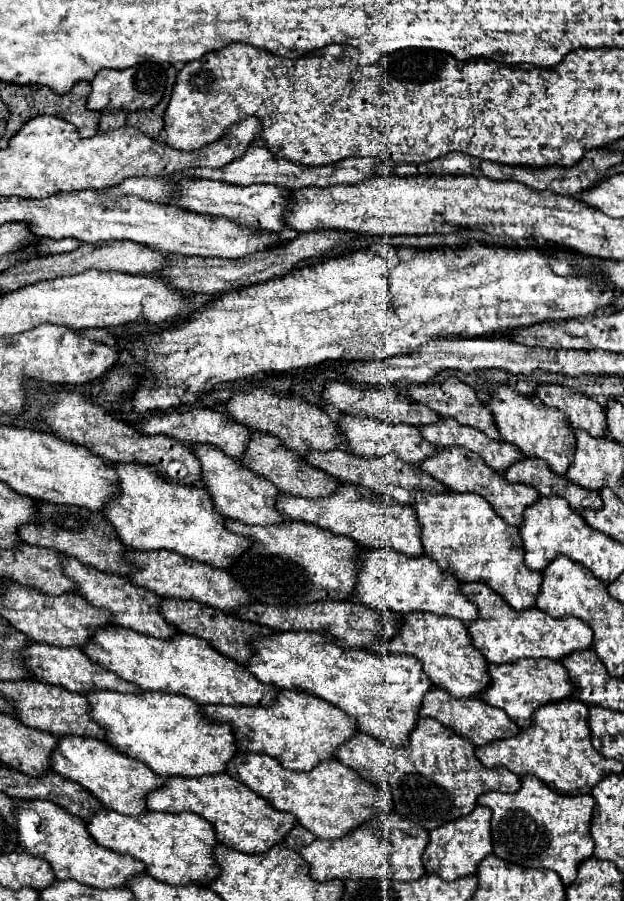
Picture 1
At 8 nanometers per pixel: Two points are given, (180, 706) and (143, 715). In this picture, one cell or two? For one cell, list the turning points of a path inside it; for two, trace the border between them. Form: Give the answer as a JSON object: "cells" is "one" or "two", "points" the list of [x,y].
{"cells":"one","points":[[163,718]]}

